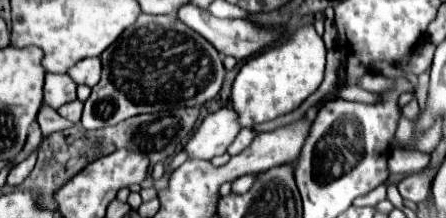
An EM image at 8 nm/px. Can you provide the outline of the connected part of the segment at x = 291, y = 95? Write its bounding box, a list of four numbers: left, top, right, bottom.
[231,25,325,127]

